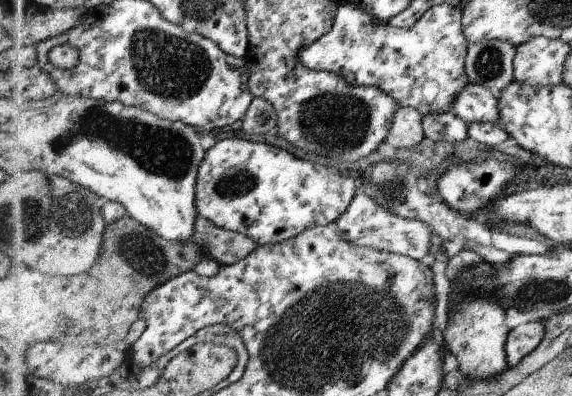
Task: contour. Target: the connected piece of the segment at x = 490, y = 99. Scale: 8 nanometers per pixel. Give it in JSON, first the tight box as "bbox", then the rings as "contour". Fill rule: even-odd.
{"bbox":[451,82,500,125],"contour":[[[469,82],[468,87],[460,93],[460,97],[451,111],[467,125],[477,123],[500,122],[500,102],[491,95],[487,86]]]}

